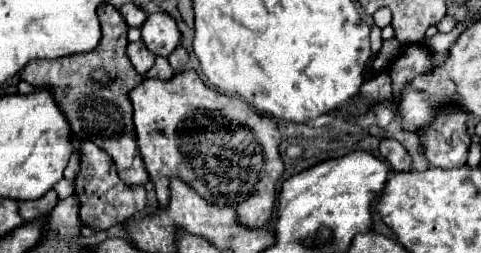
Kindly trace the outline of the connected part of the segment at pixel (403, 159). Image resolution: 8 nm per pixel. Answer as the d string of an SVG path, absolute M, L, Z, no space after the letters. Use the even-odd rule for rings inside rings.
M382 140L382 142L380 142L380 154L382 154L382 158L384 158L396 172L400 172L400 170L410 170L410 168L412 168L412 158L410 158L410 154L408 154L406 148L404 148L400 142L396 142L396 140Z

